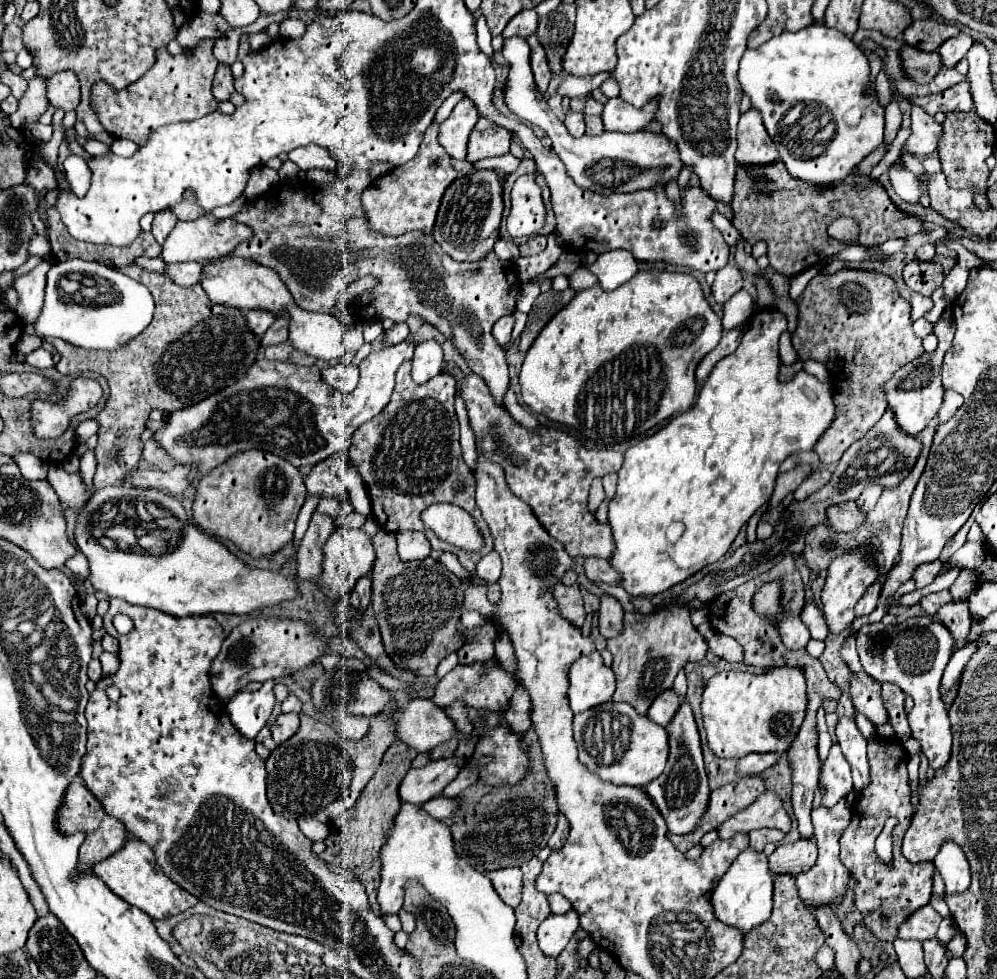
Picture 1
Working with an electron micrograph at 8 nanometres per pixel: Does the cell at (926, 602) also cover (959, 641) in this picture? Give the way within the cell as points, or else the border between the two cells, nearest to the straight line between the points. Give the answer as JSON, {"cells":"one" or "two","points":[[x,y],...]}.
{"cells":"two","points":[[936,616],[938,610],[942,606],[945,606],[947,603],[954,602],[955,599]]}

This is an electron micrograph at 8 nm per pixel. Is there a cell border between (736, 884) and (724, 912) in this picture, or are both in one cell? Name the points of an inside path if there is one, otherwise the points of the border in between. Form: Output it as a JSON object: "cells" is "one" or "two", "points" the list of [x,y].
{"cells":"one","points":[[739,899]]}

